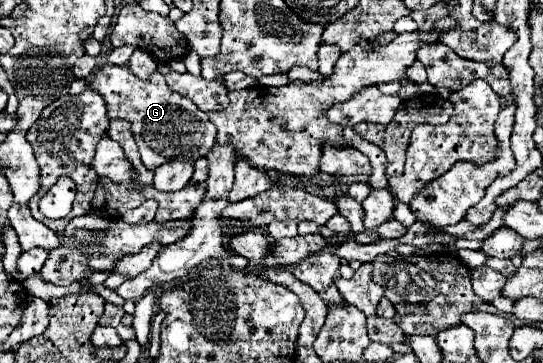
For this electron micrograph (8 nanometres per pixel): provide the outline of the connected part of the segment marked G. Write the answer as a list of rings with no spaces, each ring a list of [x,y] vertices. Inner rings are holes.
[[[103,64],[93,74],[93,82],[89,82],[87,88],[103,96],[109,118],[129,120],[141,162],[147,170],[155,170],[157,166],[171,160],[195,162],[197,158],[205,156],[215,144],[217,130],[209,122],[207,114],[201,112],[189,98],[173,92],[159,70],[155,70],[149,80],[141,80],[131,74],[127,66]]]

